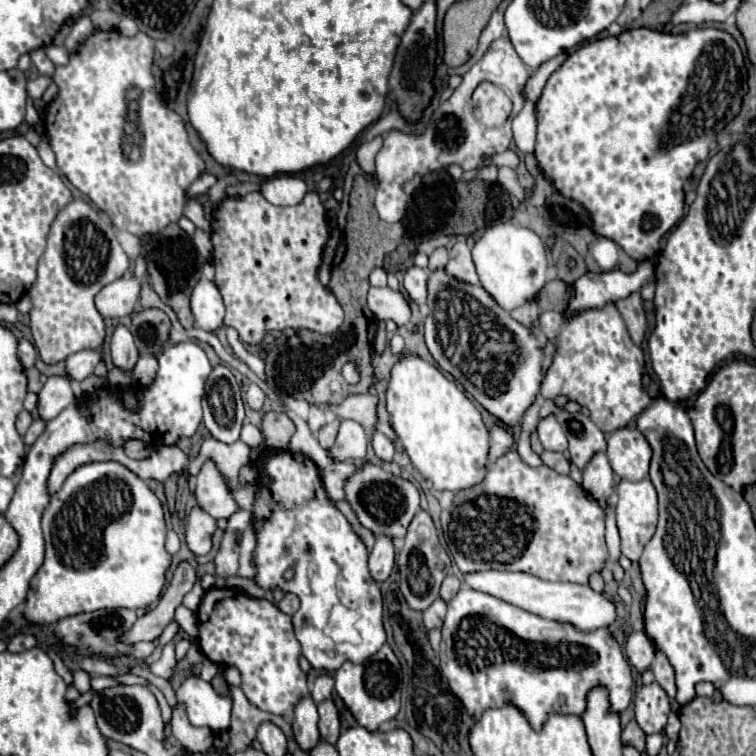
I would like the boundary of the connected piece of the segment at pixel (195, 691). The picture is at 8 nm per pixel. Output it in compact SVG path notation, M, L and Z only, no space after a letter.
M189 676L177 688L177 700L185 706L193 726L207 726L215 734L229 730L233 700L229 694L217 694L215 688L199 676Z

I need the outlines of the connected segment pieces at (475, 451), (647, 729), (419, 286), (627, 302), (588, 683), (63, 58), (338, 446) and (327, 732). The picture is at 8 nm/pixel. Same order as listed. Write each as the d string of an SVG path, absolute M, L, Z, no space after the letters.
M403 354L395 362L387 386L387 412L403 450L411 458L411 464L415 466L415 470L419 470L423 478L431 480L437 490L457 492L483 480L489 452L489 434L481 420L481 414L475 404L455 386L455 382L447 380L443 372L439 372L433 364L425 362L417 354Z
M649 684L637 688L633 696L633 706L635 706L635 720L641 726L645 734L661 732L667 724L667 716L671 712L667 694L659 684Z
M411 266L405 272L405 280L403 286L407 290L407 296L411 302L415 302L417 306L425 304L425 296L427 296L427 270L421 270L417 266Z
M631 294L631 296L623 298L623 300L617 300L615 304L617 304L627 328L629 328L631 340L637 346L641 346L641 342L645 338L645 332L647 332L647 318L645 318L641 294Z
M463 586L447 604L441 632L443 674L473 718L479 718L487 708L513 702L539 730L551 712L583 714L587 692L599 684L609 690L615 712L631 704L633 676L621 646L607 628L585 634L571 624L545 620L501 598Z
M47 46L47 48L45 48L45 54L51 58L51 62L53 62L55 66L65 64L65 62L69 60L69 52L67 52L63 46Z
M343 420L335 446L329 452L335 460L365 460L369 440L363 428L353 420Z
M331 698L317 704L317 708L319 708L319 732L321 732L321 738L327 740L329 744L335 744L339 740L339 734L341 734L341 722L339 722L337 708L335 708Z

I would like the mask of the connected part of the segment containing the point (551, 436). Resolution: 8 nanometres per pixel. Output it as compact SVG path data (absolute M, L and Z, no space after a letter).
M547 416L545 420L541 420L537 424L537 432L539 432L539 440L545 450L551 450L551 452L567 450L567 436L563 428L559 426L559 422L555 420L555 416Z

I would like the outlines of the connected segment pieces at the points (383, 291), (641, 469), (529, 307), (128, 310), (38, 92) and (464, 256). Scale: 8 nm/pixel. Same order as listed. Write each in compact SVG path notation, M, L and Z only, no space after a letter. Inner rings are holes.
M371 288L367 304L379 320L395 320L403 326L411 318L409 302L401 292L393 292L391 288Z
M633 426L619 428L619 432L613 432L609 436L607 456L613 472L619 478L637 482L649 474L651 446L647 444L645 436Z
M527 302L527 304L519 306L519 308L515 308L515 310L511 312L511 316L513 316L517 322L521 322L523 326L531 328L533 322L539 318L539 306L537 306L535 302Z
M137 262L131 276L123 276L107 284L107 288L103 288L103 292L99 292L99 296L95 298L95 306L99 308L99 312L103 312L105 318L131 316L139 300L145 274L145 264Z
M37 76L35 80L29 80L27 82L27 96L33 98L33 100L41 98L49 84L51 84L51 78L47 78L47 76Z
M457 240L451 250L449 250L449 264L445 266L447 274L455 276L457 280L469 282L469 284L479 284L479 276L475 272L475 264L471 260L471 248L467 246L465 240Z

